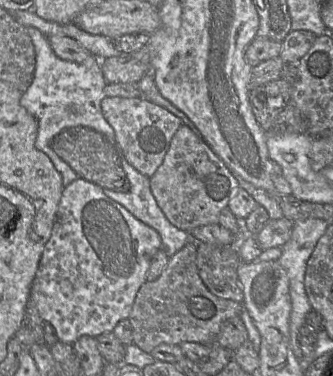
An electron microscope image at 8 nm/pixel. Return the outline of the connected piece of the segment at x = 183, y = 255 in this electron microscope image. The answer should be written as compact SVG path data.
M201 241L187 243L170 257L161 275L154 281L146 281L136 294L128 319L132 325L133 343L146 353L150 354L155 347L161 344L216 343L222 323L229 318L240 316L242 312L243 304L213 295L201 280L196 264L197 242Z

